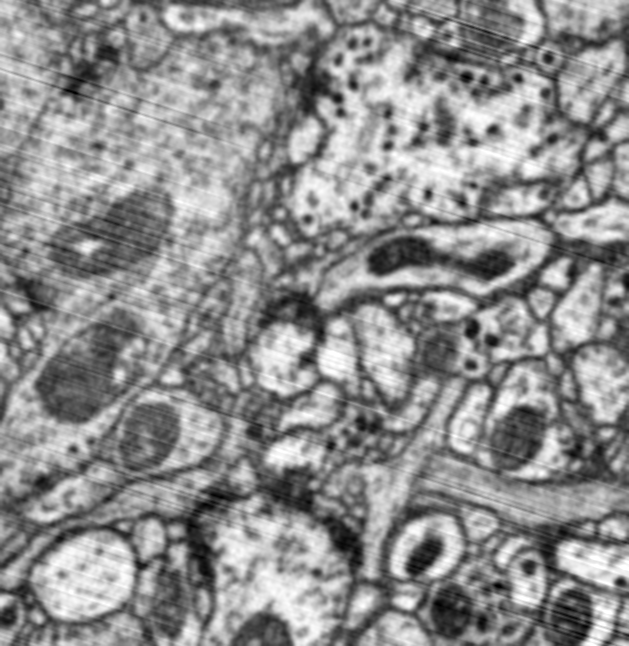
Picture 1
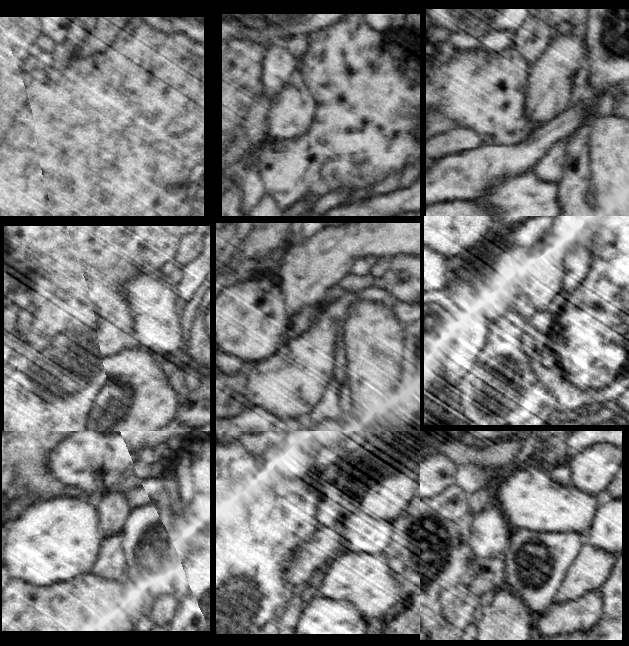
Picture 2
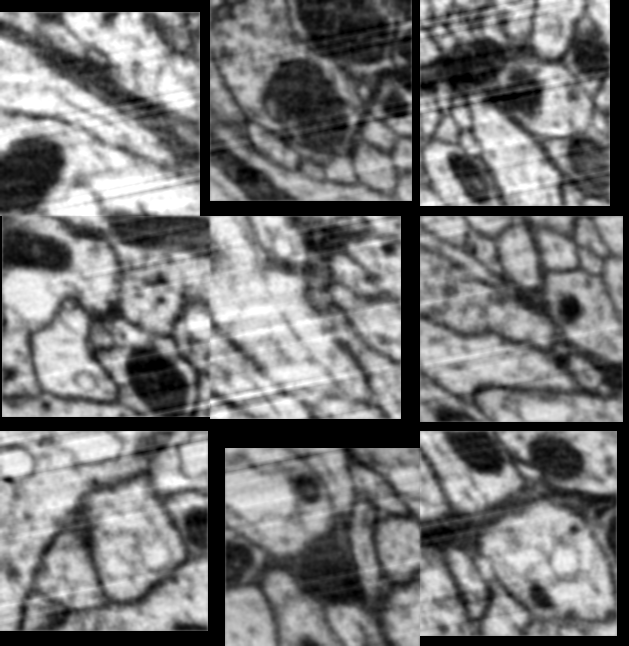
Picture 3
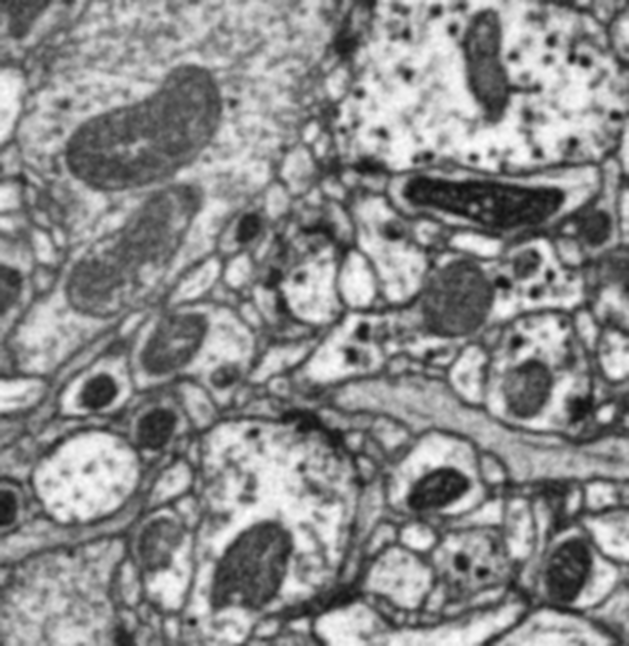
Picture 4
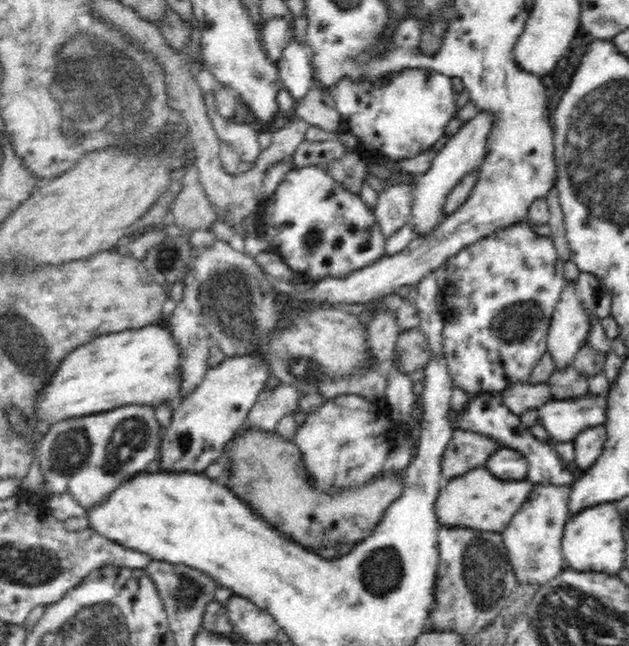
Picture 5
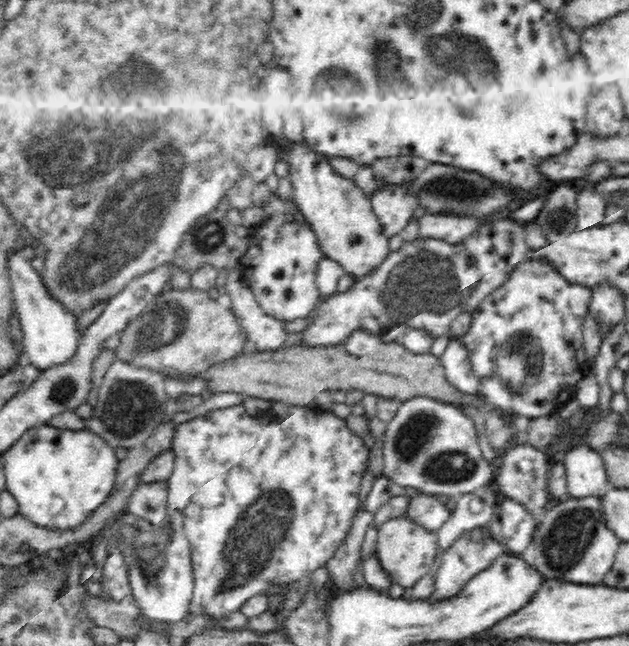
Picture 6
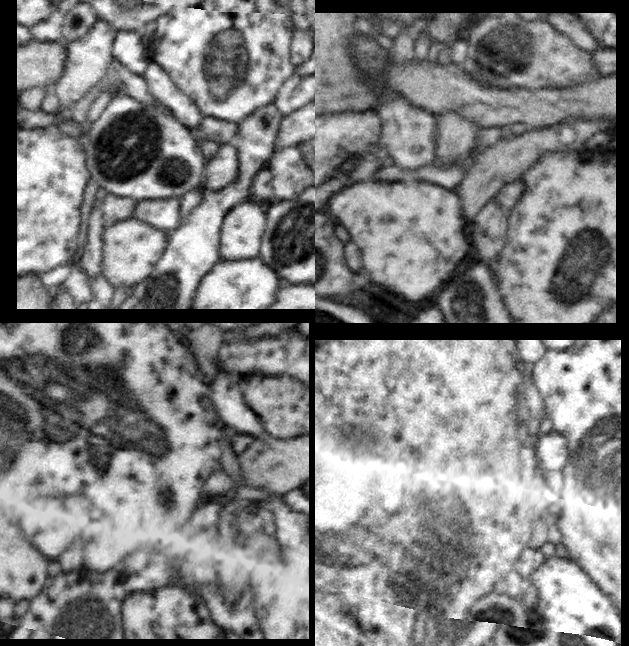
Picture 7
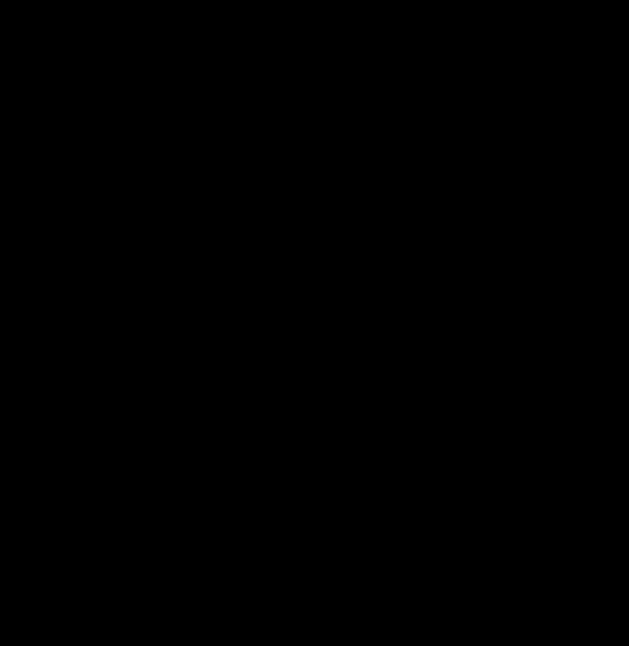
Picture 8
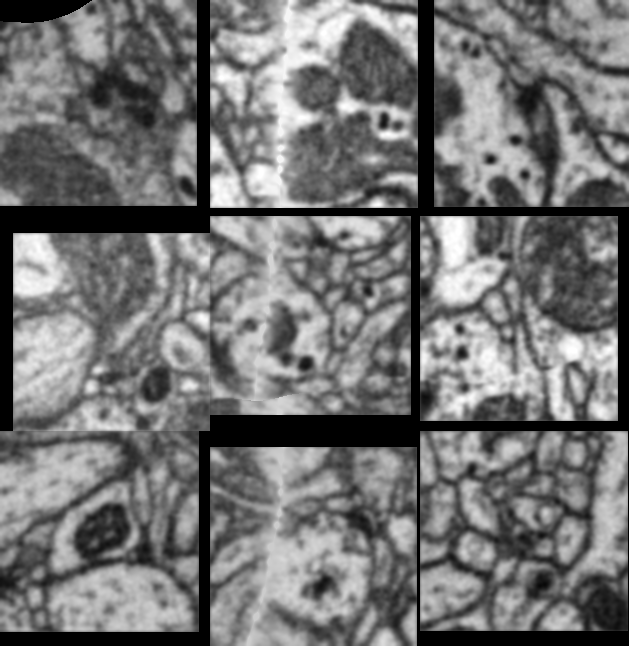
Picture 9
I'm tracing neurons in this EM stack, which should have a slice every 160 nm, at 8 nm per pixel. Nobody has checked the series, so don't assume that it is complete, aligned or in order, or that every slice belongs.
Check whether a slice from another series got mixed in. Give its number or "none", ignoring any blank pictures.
3

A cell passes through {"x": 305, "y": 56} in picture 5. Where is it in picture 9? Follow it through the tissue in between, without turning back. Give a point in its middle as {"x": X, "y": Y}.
{"x": 259, "y": 177}

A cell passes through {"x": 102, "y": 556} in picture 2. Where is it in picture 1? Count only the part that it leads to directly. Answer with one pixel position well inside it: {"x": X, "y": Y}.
{"x": 149, "y": 580}

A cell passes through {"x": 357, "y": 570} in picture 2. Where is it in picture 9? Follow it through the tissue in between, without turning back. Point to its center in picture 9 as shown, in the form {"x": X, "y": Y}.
{"x": 427, "y": 595}

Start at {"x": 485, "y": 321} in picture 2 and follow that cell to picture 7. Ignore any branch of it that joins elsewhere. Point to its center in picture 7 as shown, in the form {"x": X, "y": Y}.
{"x": 159, "y": 84}

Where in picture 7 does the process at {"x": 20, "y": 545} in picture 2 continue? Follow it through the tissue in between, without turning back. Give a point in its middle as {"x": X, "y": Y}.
{"x": 411, "y": 233}

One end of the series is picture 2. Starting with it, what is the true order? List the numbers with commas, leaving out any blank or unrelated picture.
2, 1, 4, 6, 7, 9, 5

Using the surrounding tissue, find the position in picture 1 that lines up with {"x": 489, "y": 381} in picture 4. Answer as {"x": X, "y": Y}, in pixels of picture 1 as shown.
{"x": 478, "y": 431}

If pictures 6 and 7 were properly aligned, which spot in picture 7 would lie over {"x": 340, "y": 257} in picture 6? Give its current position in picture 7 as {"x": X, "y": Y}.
{"x": 2, "y": 605}

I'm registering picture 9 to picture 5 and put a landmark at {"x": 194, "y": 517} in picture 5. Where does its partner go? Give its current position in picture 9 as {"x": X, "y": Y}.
{"x": 164, "y": 614}

